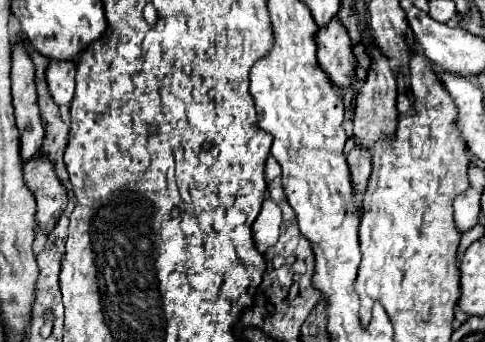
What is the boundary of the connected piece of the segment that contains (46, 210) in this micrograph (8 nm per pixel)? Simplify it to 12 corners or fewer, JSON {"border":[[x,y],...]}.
{"border":[[41,154],[23,178],[37,200],[37,222],[49,234],[67,206],[53,164]]}

